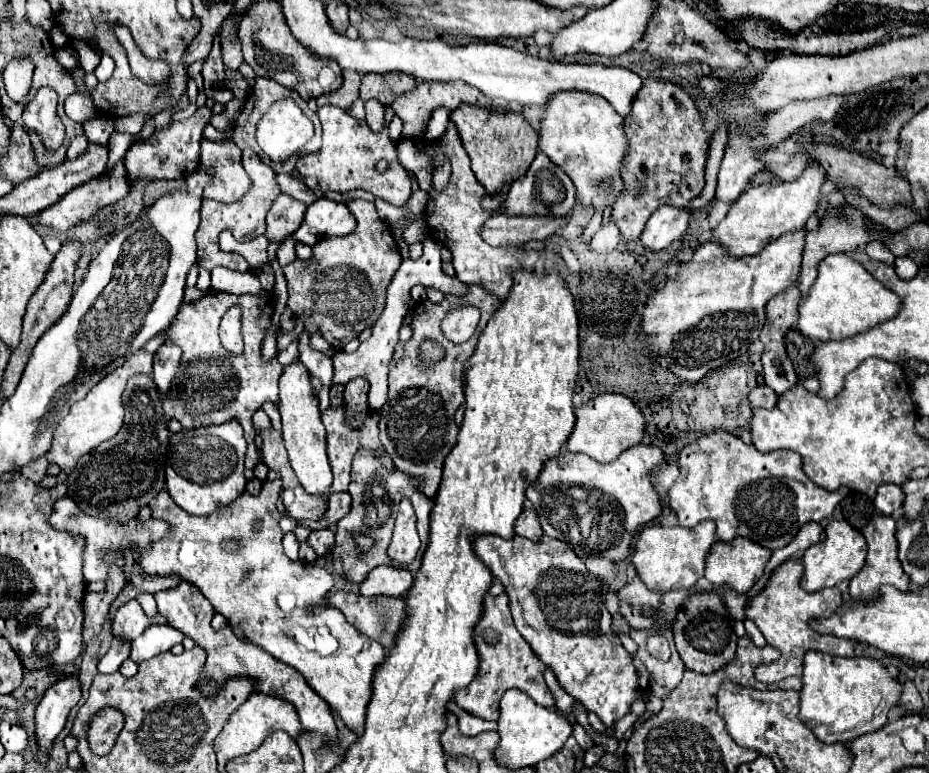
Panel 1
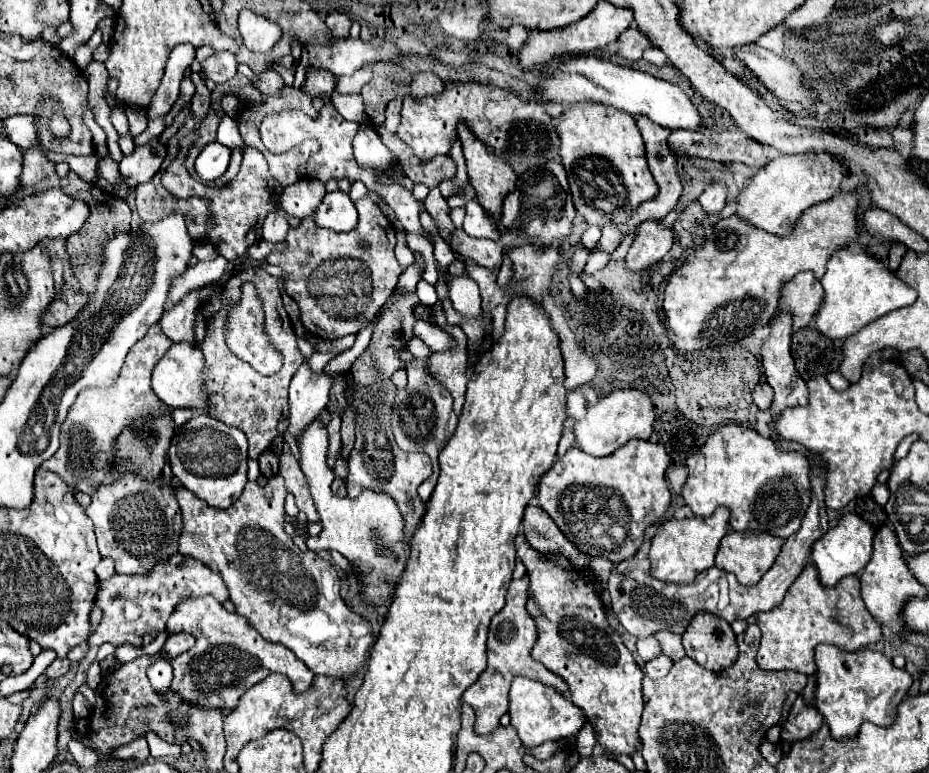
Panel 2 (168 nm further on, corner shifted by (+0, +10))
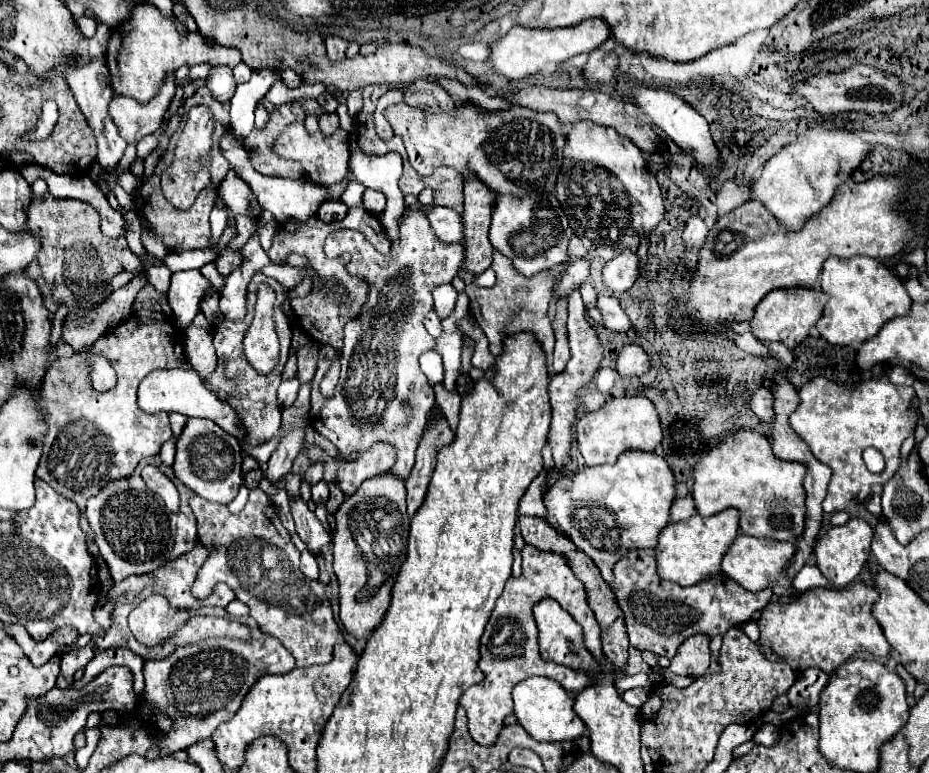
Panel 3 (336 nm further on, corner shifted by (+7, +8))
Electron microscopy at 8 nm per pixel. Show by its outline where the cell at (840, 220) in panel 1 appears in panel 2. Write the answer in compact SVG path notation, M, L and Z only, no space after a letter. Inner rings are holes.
M800 272L790 282L784 284L782 296L778 298L776 316L780 312L790 312L792 330L800 330L814 320L814 316L822 304L822 296L824 296L824 292L822 292L822 286L816 280L816 276Z

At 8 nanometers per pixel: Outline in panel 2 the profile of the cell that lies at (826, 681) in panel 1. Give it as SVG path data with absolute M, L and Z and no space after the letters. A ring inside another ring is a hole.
M820 644L816 648L816 668L816 708L830 726L834 740L856 738L862 722L892 726L896 710L912 686L912 676L906 670L896 668L882 652L874 650L846 652Z

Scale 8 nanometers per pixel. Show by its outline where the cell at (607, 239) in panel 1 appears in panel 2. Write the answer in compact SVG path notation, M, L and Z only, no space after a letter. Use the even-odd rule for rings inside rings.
M590 252L590 258L588 258L588 264L584 268L584 274L582 276L592 276L594 272L598 272L600 268L604 268L608 264L608 252Z

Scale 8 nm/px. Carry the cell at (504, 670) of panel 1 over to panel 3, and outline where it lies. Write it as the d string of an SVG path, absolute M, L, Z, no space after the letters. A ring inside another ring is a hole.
M533 546L523 548L523 574L519 578L509 578L501 598L495 604L495 610L487 622L485 634L481 638L481 660L479 668L485 672L485 680L473 684L469 690L463 692L459 704L467 710L469 718L469 734L477 744L489 746L495 742L499 730L503 728L503 718L513 712L511 690L517 682L531 678L531 676L545 676L557 680L567 692L579 692L589 684L589 678L583 672L575 672L571 668L545 662L539 656L537 646L537 626L533 620L531 608L535 602L543 598L557 600L563 610L573 614L573 618L583 626L585 632L585 646L595 656L601 656L601 640L599 640L599 624L595 622L595 614L589 610L587 594L583 584L571 572L567 560L553 552L535 550Z

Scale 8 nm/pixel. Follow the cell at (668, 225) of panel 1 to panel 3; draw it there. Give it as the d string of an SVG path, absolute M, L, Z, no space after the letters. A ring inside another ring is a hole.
M631 248L621 250L621 254L617 254L603 266L603 282L615 292L629 290L637 280L637 276L639 276L639 256Z

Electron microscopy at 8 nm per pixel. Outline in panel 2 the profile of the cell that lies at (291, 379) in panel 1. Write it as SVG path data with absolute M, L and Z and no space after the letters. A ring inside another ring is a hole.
M314 420L300 436L300 468L308 480L314 506L322 518L322 534L318 538L308 538L306 546L312 552L318 550L338 550L350 564L354 574L360 580L360 596L370 606L382 606L394 592L396 582L400 580L406 560L408 544L404 534L404 516L384 492L362 492L356 500L338 498L332 494L330 484L334 480L332 470L326 464L328 452L328 432Z

